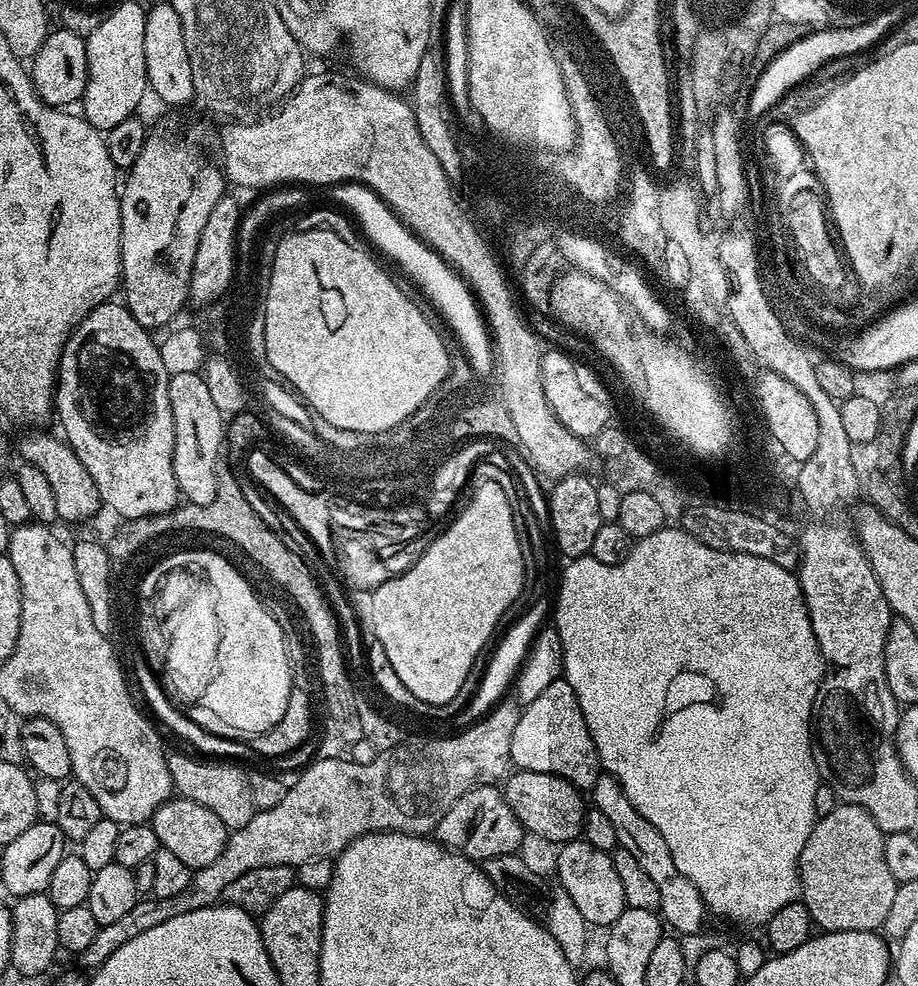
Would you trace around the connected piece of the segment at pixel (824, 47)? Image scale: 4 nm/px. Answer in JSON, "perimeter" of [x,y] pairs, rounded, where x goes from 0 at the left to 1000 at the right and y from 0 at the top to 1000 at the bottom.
{"perimeter":[[[969,15],[962,16],[962,19],[950,16],[936,24],[918,26],[919,28],[907,26],[897,30],[885,30],[880,37],[875,37],[871,41],[865,42],[863,46],[842,58],[832,72],[822,79],[818,86],[820,87],[819,98],[815,101],[816,112],[824,118],[830,117],[831,114],[840,115],[847,102],[862,89],[873,85],[882,75],[887,75],[887,71],[891,71],[900,63],[904,63],[908,59],[929,57],[931,53],[949,50],[949,45],[953,46],[959,41],[959,32],[967,28],[969,19]]]}

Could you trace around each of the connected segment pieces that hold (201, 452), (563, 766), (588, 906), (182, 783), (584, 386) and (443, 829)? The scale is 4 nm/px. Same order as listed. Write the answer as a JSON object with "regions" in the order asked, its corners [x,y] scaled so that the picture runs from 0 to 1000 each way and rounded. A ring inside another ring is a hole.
{"regions":[[[[218,377],[184,381],[183,404],[190,434],[187,476],[192,492],[197,504],[206,512],[225,513],[233,507],[236,496],[233,469],[242,463],[242,455],[246,450],[246,422],[227,403]]],[[[613,688],[599,692],[582,712],[570,715],[564,736],[560,736],[556,765],[563,780],[611,787],[633,801],[644,801],[656,786],[651,761],[647,748],[643,748],[638,728],[634,728],[630,708],[621,692]]],[[[635,850],[620,852],[611,859],[606,888],[610,892],[609,900],[619,905],[642,939],[664,939],[680,925],[682,918],[678,895],[673,890],[673,882],[669,882],[666,867],[656,862],[647,862],[647,858],[643,858]]],[[[196,763],[186,764],[183,767],[183,780],[185,781],[188,800],[199,810],[216,813],[216,817],[224,817],[224,822],[229,822],[230,825],[235,826],[248,841],[256,842],[268,838],[268,834],[272,834],[272,830],[279,827],[280,822],[272,809],[272,797],[270,796],[267,780],[256,779],[258,776],[253,773],[236,773],[231,769],[216,770],[220,771],[212,771],[209,767],[199,767]]],[[[594,356],[588,363],[588,391],[593,397],[599,416],[626,442],[648,444],[651,436],[656,436],[668,425],[667,406],[658,395],[658,389],[649,381],[632,381],[627,369],[614,357]]],[[[525,795],[503,805],[503,809],[499,809],[499,813],[486,822],[484,829],[475,835],[473,848],[485,860],[500,864],[511,872],[525,874],[547,866],[565,865],[571,846],[571,840],[560,822],[556,822],[548,802],[535,795]]]]}

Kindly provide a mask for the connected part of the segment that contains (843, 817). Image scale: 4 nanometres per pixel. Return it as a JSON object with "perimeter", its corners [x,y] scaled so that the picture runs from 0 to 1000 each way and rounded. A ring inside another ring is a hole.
{"perimeter":[[[918,813],[912,814],[904,826],[892,829],[886,836],[878,850],[878,858],[874,858],[871,867],[871,900],[874,915],[882,923],[886,938],[900,945],[952,945],[962,938],[966,924],[974,915],[976,891],[969,882],[965,882],[965,870],[961,870],[961,858],[965,845],[954,834],[939,822],[939,817],[930,817]]]}

